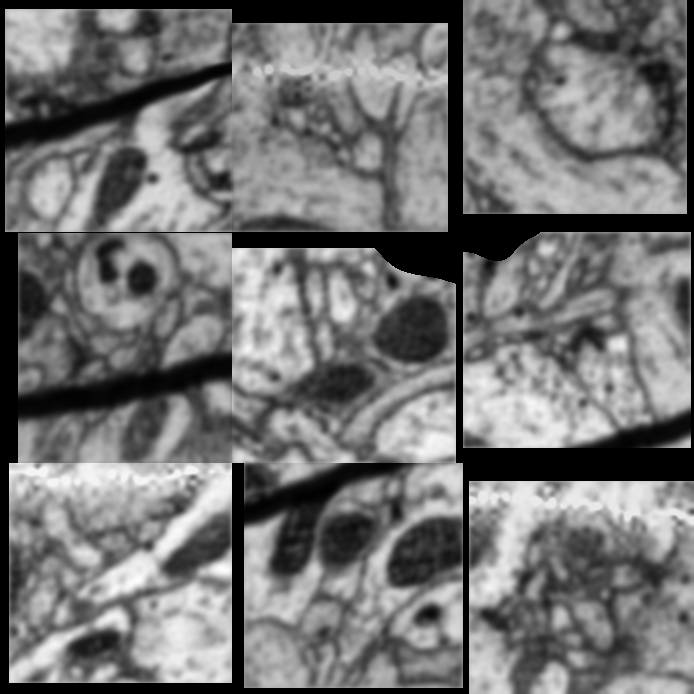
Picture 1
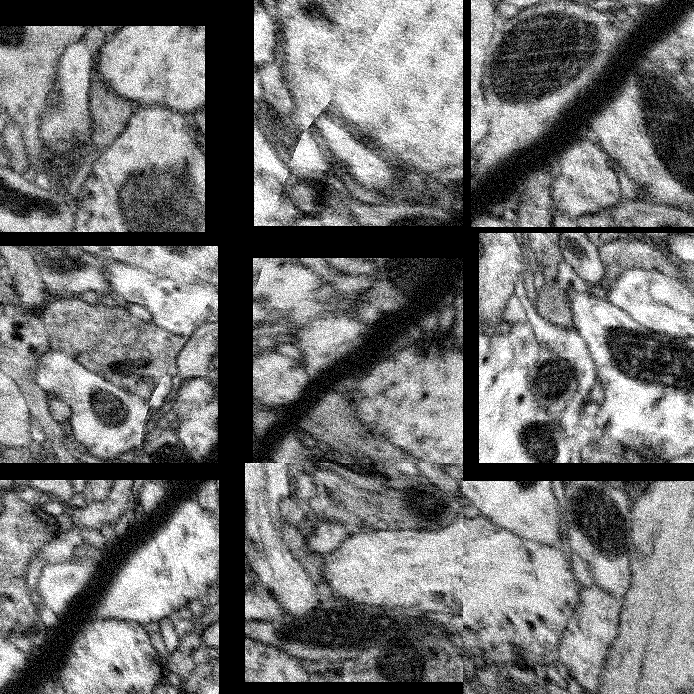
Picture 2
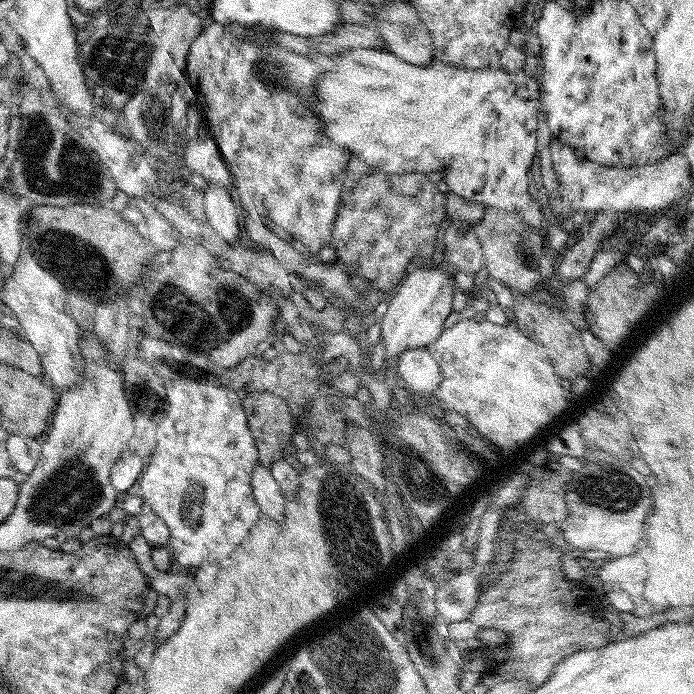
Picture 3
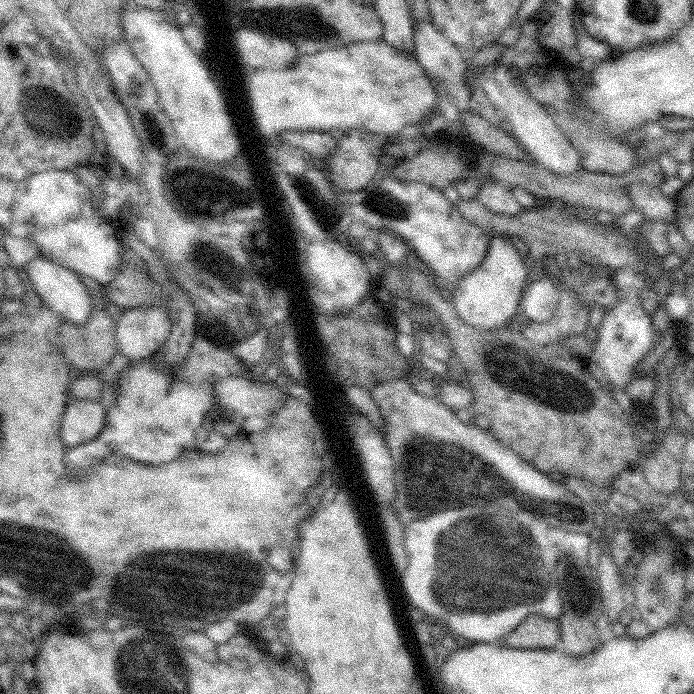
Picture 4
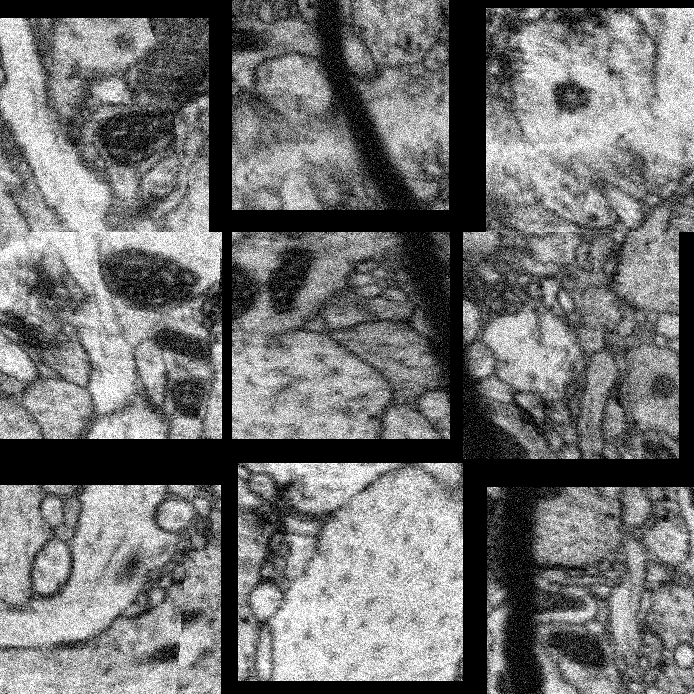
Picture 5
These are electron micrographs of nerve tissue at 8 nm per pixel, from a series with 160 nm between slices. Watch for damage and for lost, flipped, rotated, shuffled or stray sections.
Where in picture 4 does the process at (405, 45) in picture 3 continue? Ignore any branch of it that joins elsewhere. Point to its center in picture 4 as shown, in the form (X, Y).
(531, 125)

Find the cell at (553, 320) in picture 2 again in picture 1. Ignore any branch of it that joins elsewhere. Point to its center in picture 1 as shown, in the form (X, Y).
(322, 617)

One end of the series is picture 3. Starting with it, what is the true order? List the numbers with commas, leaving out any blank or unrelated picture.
3, 5, 4, 2, 1

